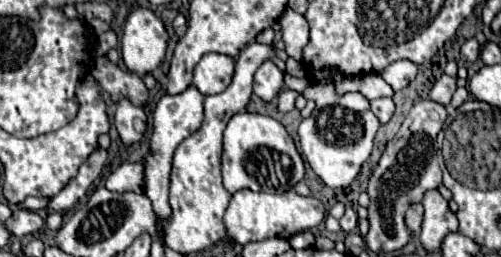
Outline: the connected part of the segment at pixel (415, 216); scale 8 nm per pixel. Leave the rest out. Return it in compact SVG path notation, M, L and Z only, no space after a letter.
M420 203L416 205L410 205L410 209L406 211L406 227L414 233L420 231L420 225L422 225L422 215L424 215L424 209Z

